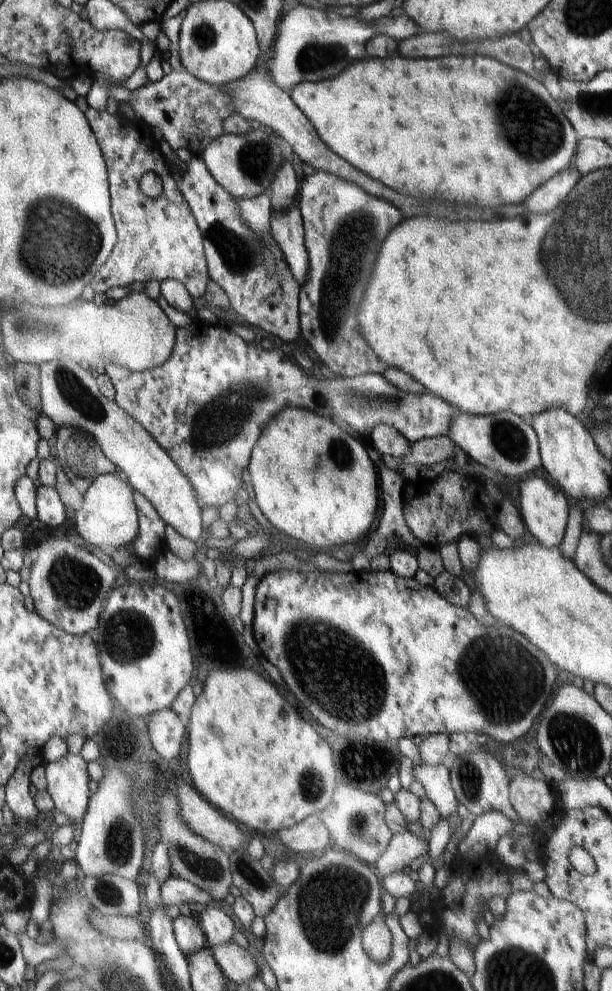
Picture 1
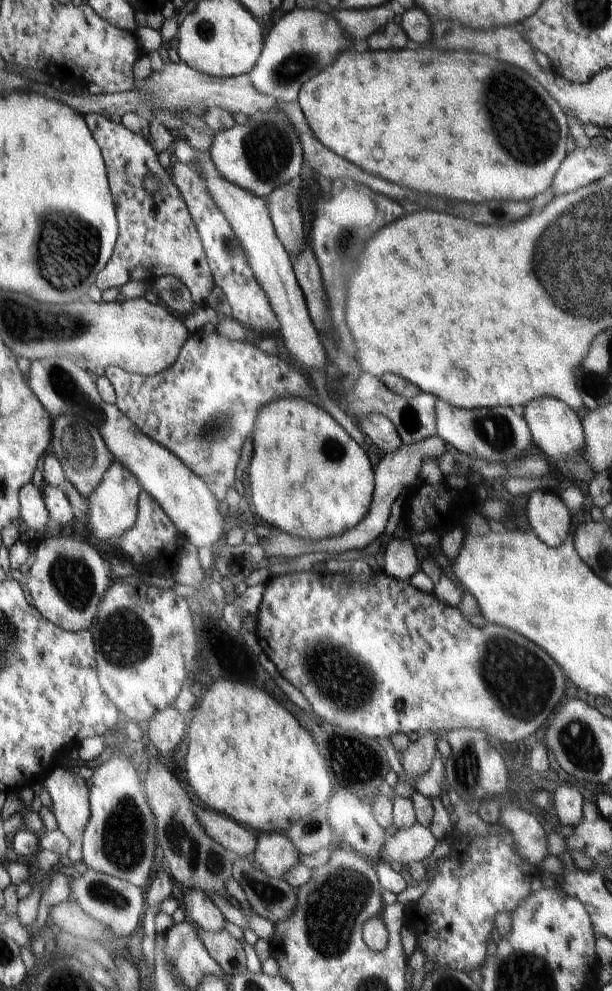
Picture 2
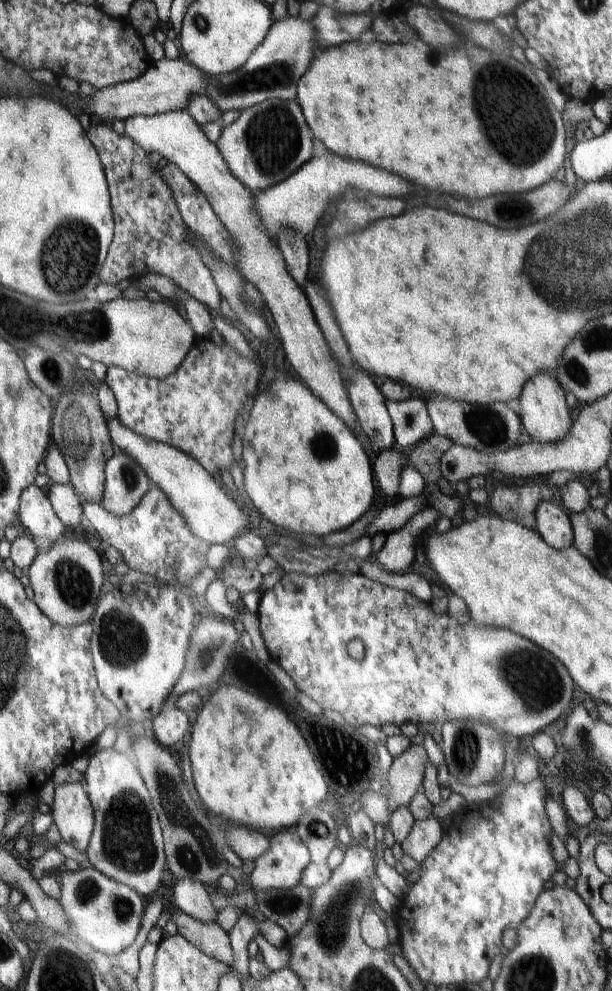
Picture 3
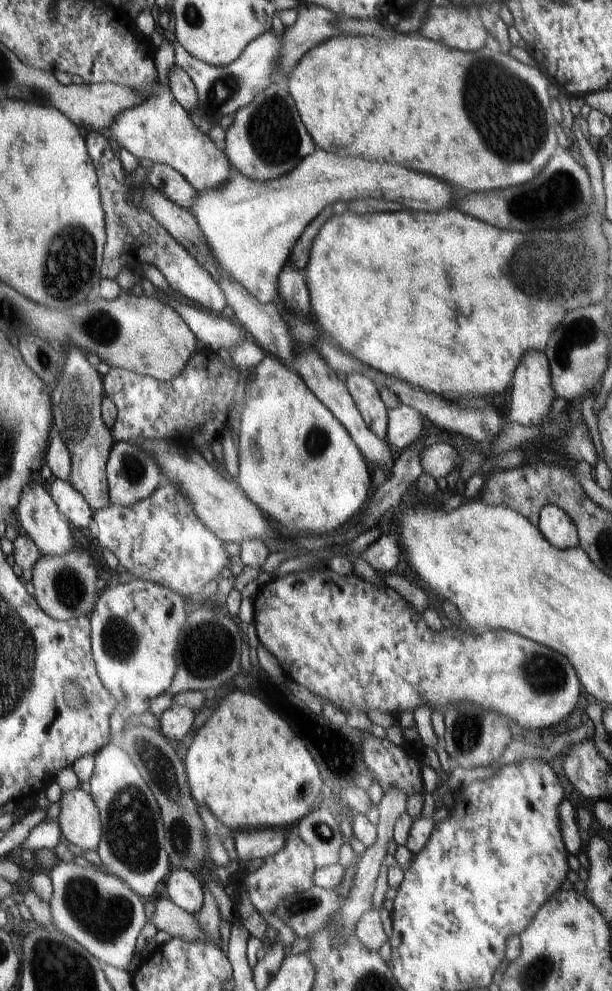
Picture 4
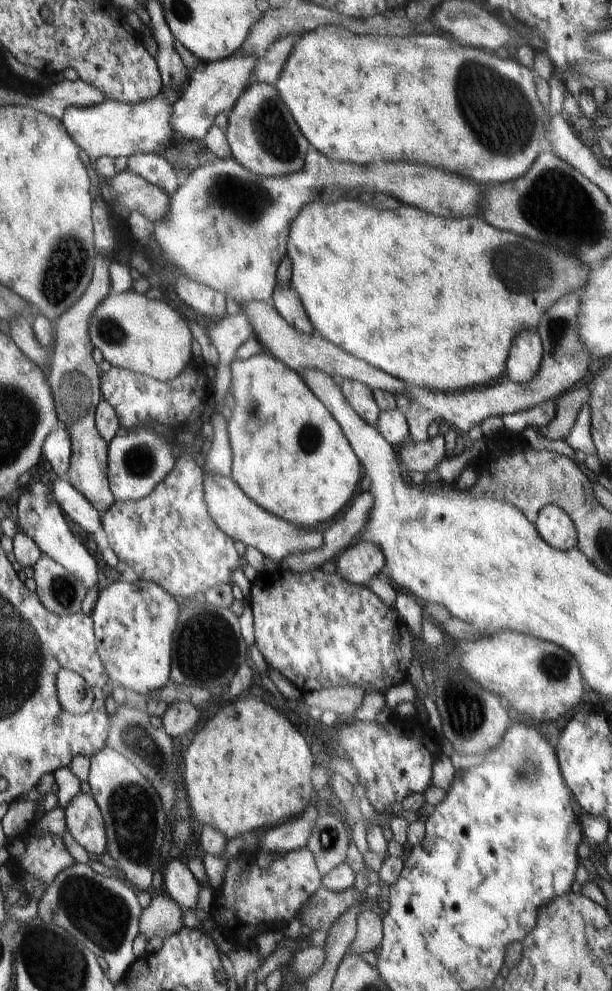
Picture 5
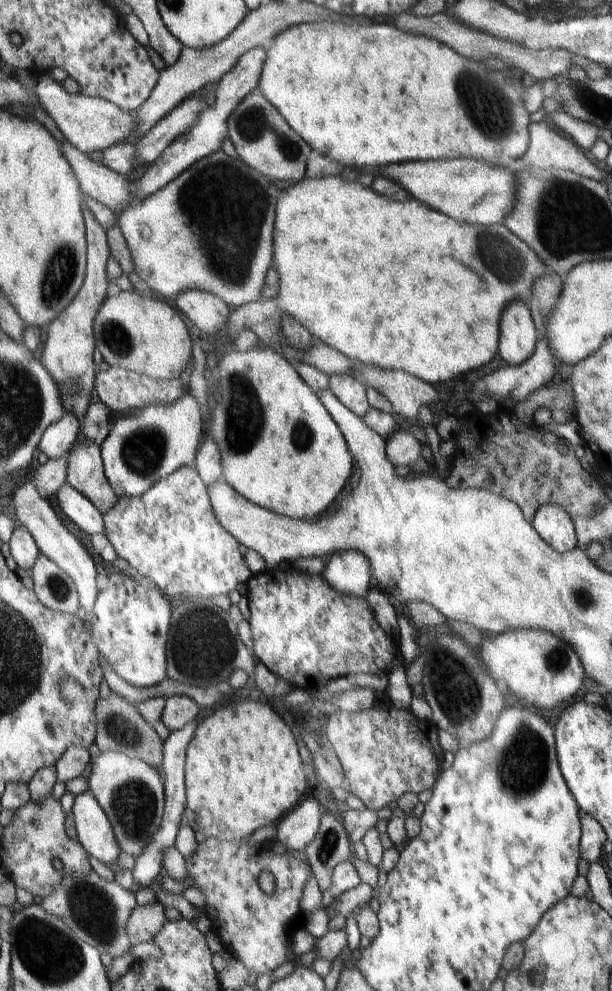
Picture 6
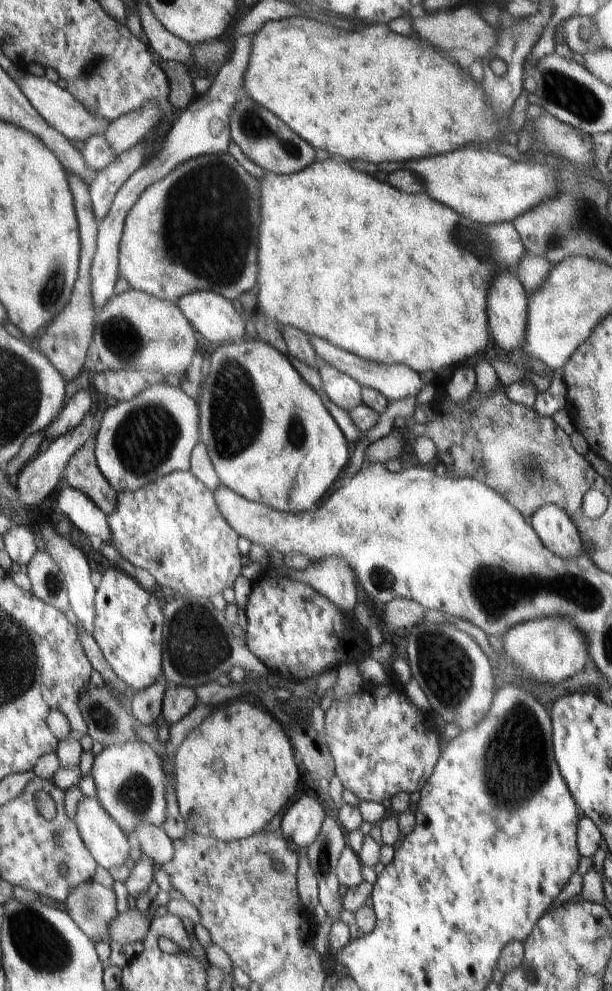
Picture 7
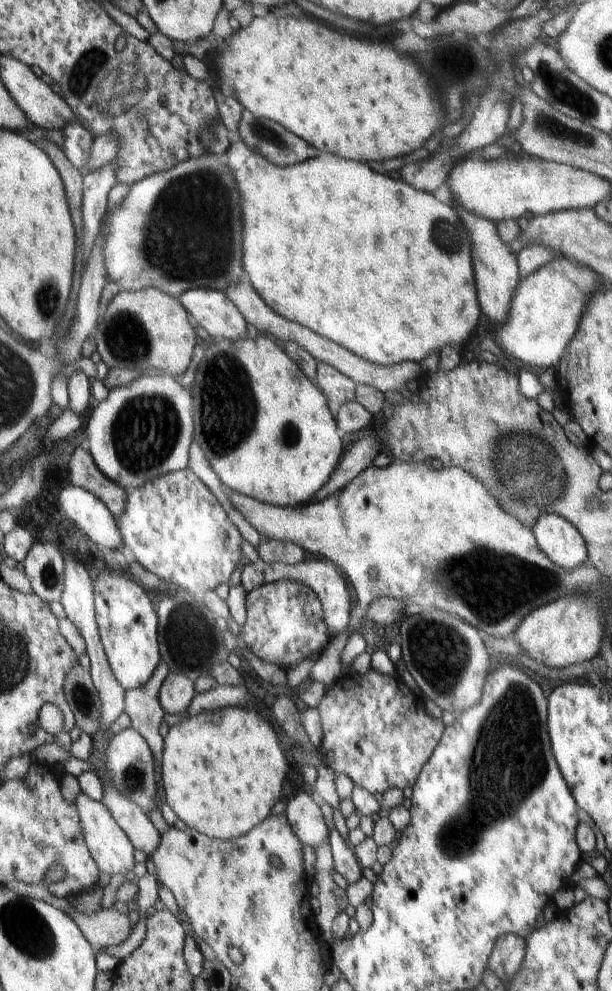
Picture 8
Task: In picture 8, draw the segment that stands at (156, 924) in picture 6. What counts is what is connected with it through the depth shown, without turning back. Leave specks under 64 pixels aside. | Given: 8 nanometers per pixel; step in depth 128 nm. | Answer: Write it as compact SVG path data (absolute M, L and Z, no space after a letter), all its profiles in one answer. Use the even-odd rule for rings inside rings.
M110 906L96 914L80 914L71 910L70 918L76 922L95 952L103 952L110 946L121 944L130 936L134 927L126 914Z

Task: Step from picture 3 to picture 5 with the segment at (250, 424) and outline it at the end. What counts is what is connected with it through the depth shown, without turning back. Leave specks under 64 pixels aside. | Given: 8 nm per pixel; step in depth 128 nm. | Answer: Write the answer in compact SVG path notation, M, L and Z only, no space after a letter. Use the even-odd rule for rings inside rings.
M264 351L248 360L233 360L232 416L227 421L232 448L232 476L240 490L260 508L298 526L315 526L334 518L352 498L363 478L361 464L342 428L295 370Z

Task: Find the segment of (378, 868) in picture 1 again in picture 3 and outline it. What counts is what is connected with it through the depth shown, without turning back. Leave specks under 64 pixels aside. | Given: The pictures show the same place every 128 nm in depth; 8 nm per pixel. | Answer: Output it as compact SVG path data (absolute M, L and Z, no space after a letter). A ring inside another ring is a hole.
M435 816L428 820L415 820L408 836L399 843L402 851L419 862L423 861L440 844L445 829L440 824Z

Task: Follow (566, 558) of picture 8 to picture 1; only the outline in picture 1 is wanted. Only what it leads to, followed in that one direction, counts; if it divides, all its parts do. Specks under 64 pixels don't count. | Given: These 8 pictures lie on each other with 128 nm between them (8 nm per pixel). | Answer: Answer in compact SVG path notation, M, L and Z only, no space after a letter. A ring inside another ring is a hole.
M535 475L526 480L523 479L519 492L521 517L528 530L545 547L558 547L564 538L569 511L564 492L557 486L550 484L546 478Z

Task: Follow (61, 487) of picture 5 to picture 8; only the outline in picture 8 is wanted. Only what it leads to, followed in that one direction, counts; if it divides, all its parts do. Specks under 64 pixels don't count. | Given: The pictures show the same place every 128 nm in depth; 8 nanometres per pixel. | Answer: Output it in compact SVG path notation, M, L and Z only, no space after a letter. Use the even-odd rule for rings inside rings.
M70 484L61 490L59 504L69 520L93 543L112 550L125 549L115 518L92 492Z

